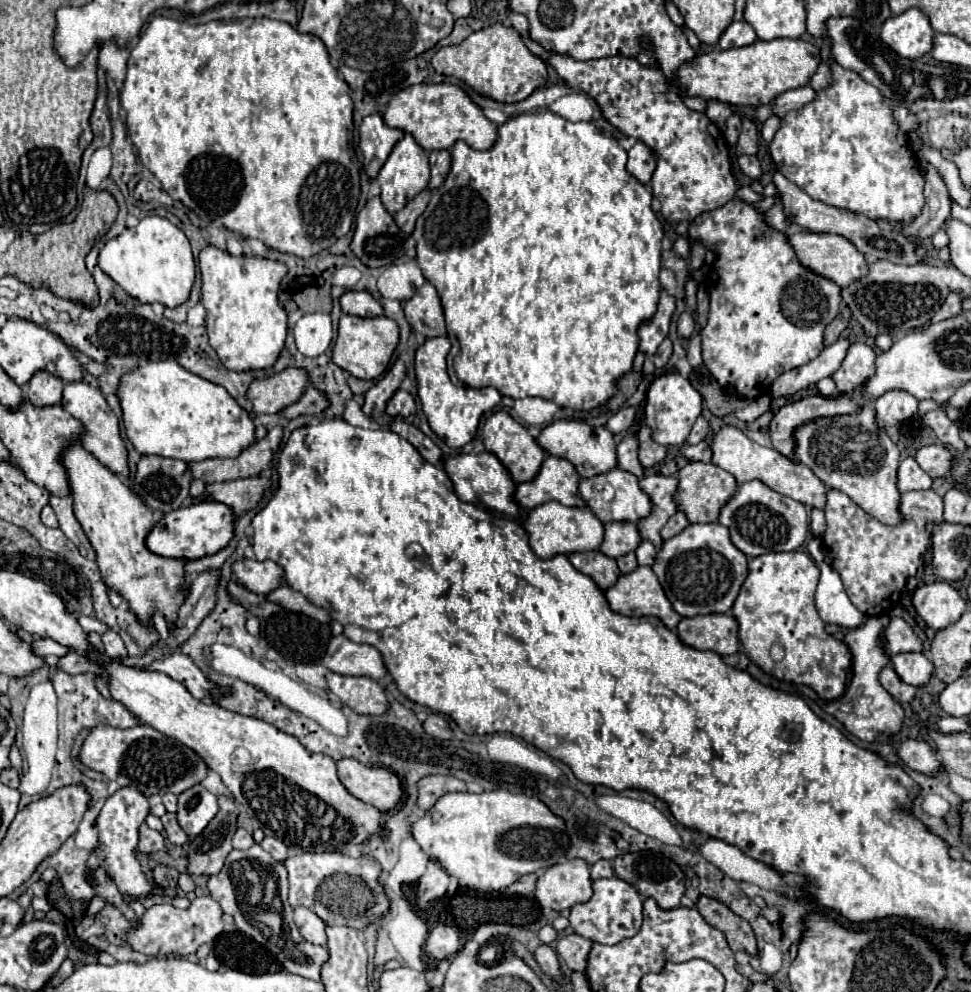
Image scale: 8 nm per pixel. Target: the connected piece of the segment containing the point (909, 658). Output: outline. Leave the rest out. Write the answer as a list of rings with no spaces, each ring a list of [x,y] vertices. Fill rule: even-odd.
[[[897,653],[893,655],[897,675],[909,685],[925,685],[933,673],[933,663],[923,653]]]

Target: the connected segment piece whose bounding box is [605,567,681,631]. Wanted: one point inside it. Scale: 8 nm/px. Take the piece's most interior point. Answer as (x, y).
(639, 593)

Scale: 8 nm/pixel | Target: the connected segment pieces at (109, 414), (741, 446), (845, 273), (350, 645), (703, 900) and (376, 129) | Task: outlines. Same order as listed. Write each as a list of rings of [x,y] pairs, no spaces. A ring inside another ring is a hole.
[[[77,381],[77,383],[65,383],[63,389],[63,409],[69,411],[75,419],[79,419],[85,425],[85,433],[81,437],[81,445],[99,461],[103,463],[109,471],[121,477],[129,477],[129,461],[127,461],[127,447],[123,443],[121,431],[119,431],[119,421],[111,407],[107,405],[105,397],[101,391],[87,383],[87,381]]]
[[[723,427],[717,437],[711,443],[713,447],[713,463],[719,465],[721,469],[729,471],[731,475],[735,475],[737,483],[747,483],[753,479],[763,481],[767,487],[771,487],[773,491],[787,495],[791,499],[801,501],[803,505],[811,507],[811,509],[825,509],[827,503],[827,487],[821,479],[815,477],[815,473],[803,465],[801,461],[793,461],[785,455],[781,455],[777,449],[771,447],[763,447],[755,441],[751,441],[749,437],[745,437],[739,429],[735,427]]]
[[[799,233],[799,235],[791,235],[789,241],[795,247],[795,253],[805,267],[809,267],[811,271],[817,271],[819,275],[825,275],[827,279],[833,279],[841,287],[847,287],[849,283],[853,283],[857,279],[863,279],[869,273],[869,269],[867,269],[869,263],[863,257],[863,253],[849,239],[845,239],[843,235]]]
[[[345,635],[331,639],[321,663],[339,675],[369,677],[375,681],[387,675],[383,657],[373,645],[359,645]]]
[[[699,897],[697,909],[711,927],[719,929],[725,935],[733,951],[745,951],[749,955],[759,955],[751,925],[739,915],[735,915],[727,905],[723,905],[721,901],[709,899],[709,897]]]
[[[381,113],[367,115],[359,127],[359,143],[363,151],[365,171],[371,179],[377,177],[379,169],[387,161],[391,149],[405,133],[401,129],[387,127]]]

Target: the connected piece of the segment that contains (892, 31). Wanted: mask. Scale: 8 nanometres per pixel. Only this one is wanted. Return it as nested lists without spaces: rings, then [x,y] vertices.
[[[919,9],[889,17],[881,29],[881,39],[907,59],[921,59],[927,55],[933,49],[933,37],[935,31],[929,25],[929,17]]]

